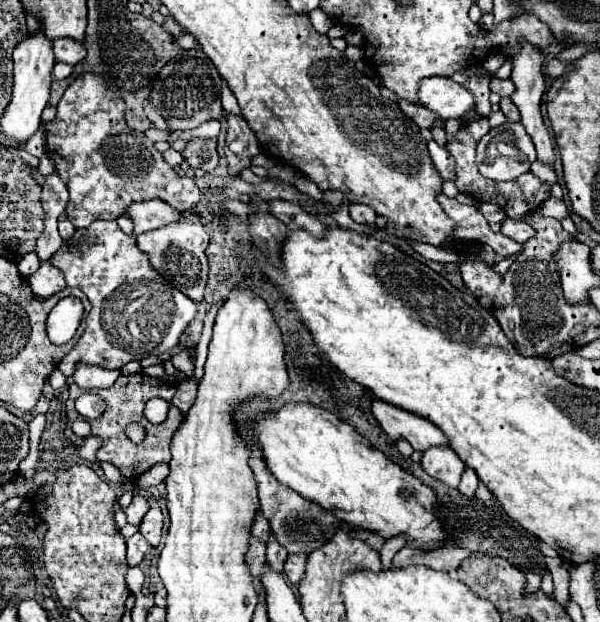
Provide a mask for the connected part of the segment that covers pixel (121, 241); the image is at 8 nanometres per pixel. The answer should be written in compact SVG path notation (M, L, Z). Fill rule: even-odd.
M93 222L93 226L79 228L73 238L51 256L51 262L63 272L67 286L77 286L89 298L93 312L89 312L87 328L77 346L59 362L59 370L71 378L77 364L101 364L107 368L121 368L131 360L143 360L147 356L165 356L179 344L181 334L197 314L197 304L173 288L161 278L147 262L145 254L137 248L135 238L125 234L117 222Z

